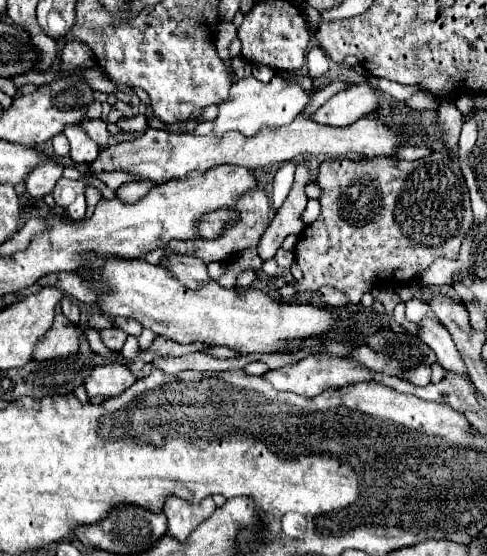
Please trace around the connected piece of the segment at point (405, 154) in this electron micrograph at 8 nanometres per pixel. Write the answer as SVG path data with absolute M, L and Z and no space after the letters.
M409 146L409 148L401 148L401 150L397 150L395 154L393 154L393 158L403 158L403 160L415 160L415 158L423 158L423 156L427 156L427 154L431 154L431 148L427 148L427 146Z

